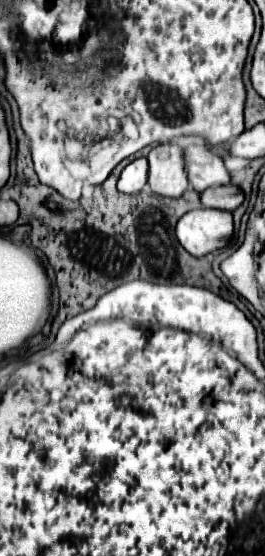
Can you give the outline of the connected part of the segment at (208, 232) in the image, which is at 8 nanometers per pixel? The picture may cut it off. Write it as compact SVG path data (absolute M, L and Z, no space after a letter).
M190 210L176 226L176 236L180 244L192 256L206 256L214 250L224 248L234 234L232 214L226 210Z

